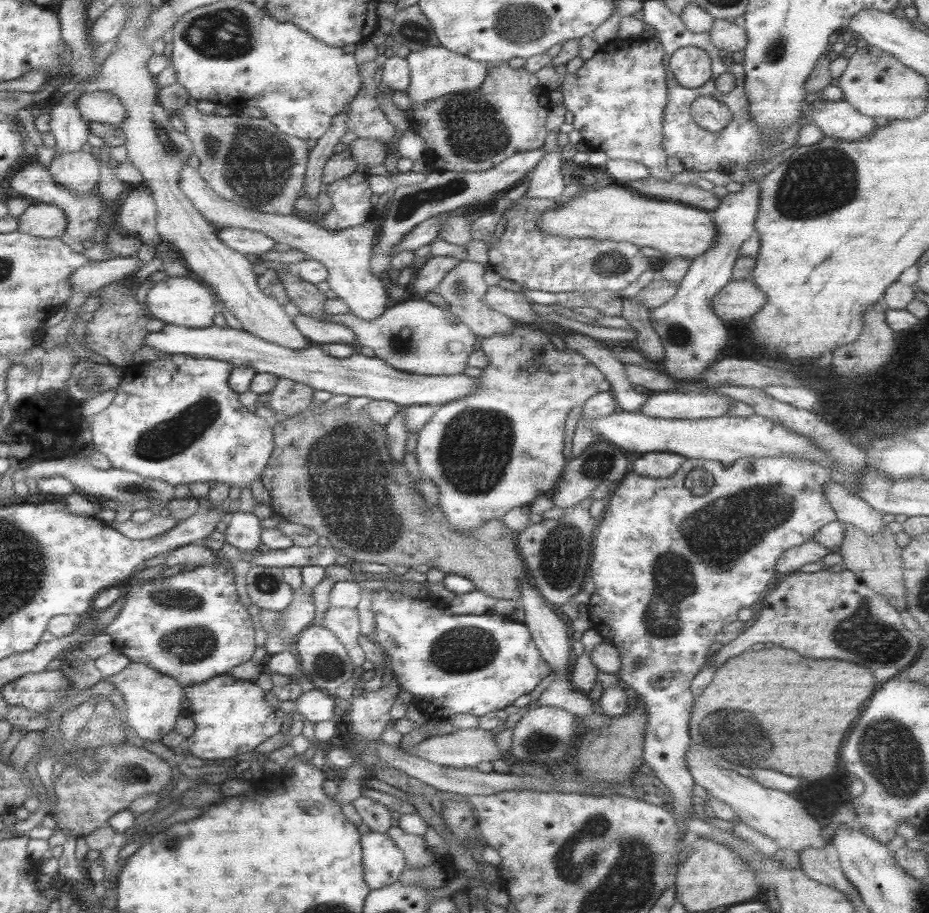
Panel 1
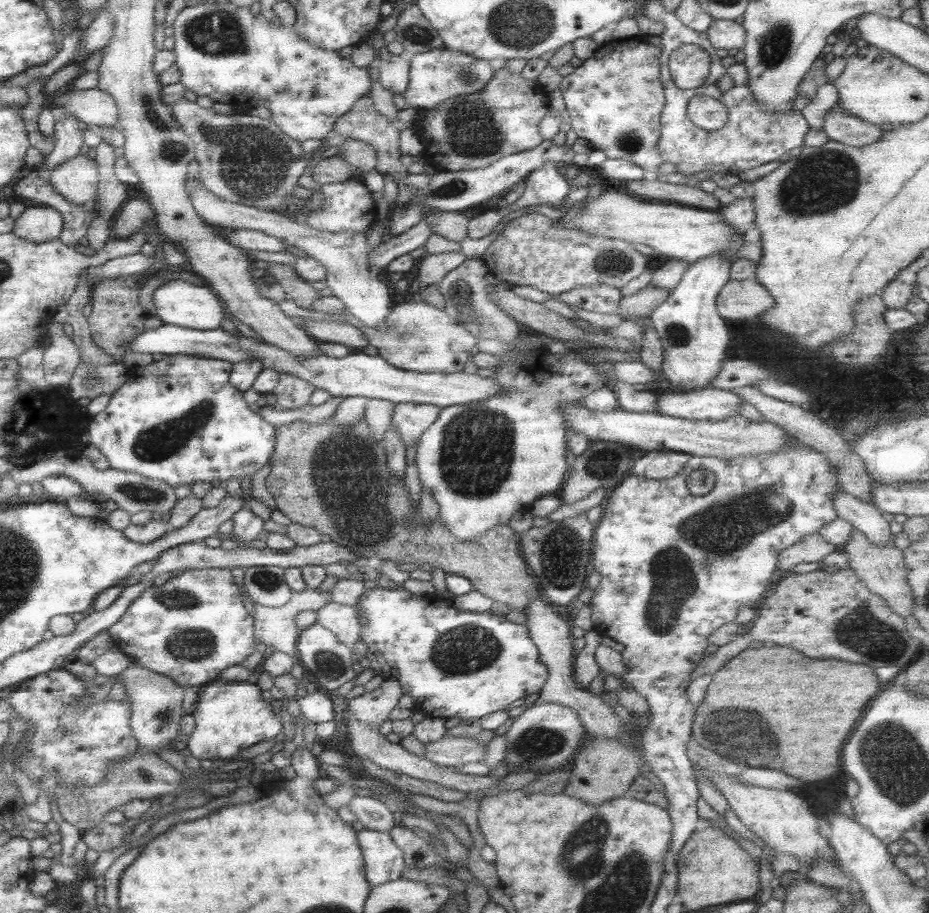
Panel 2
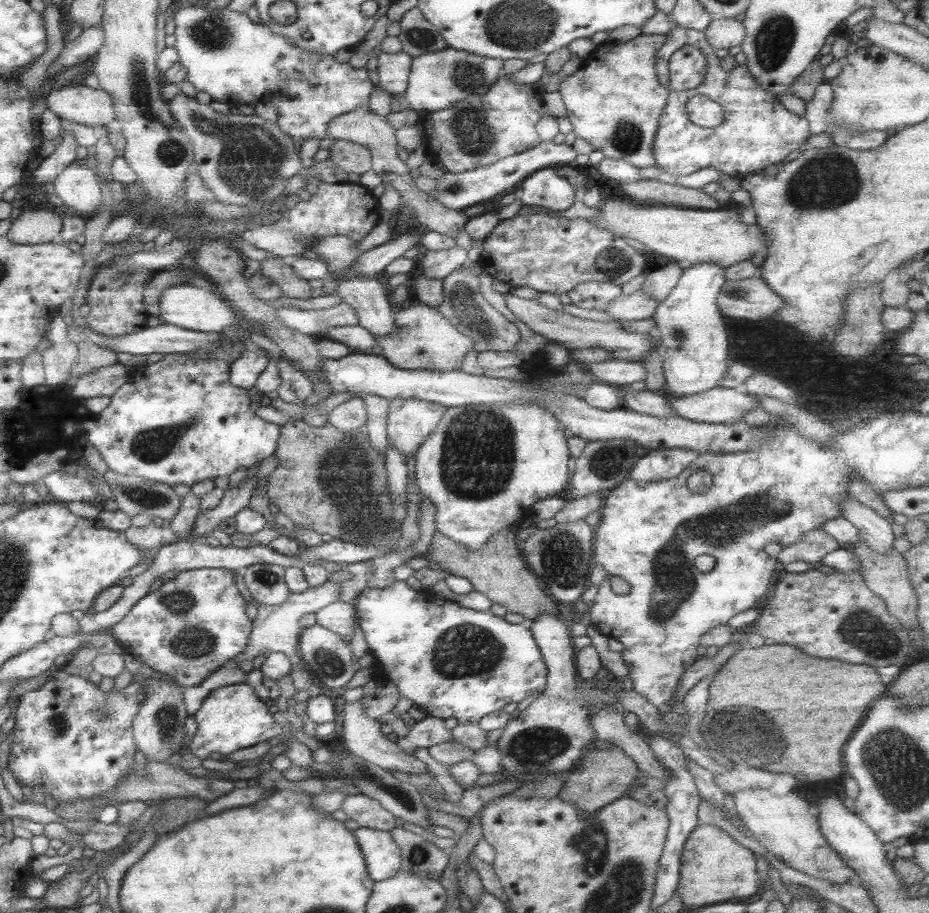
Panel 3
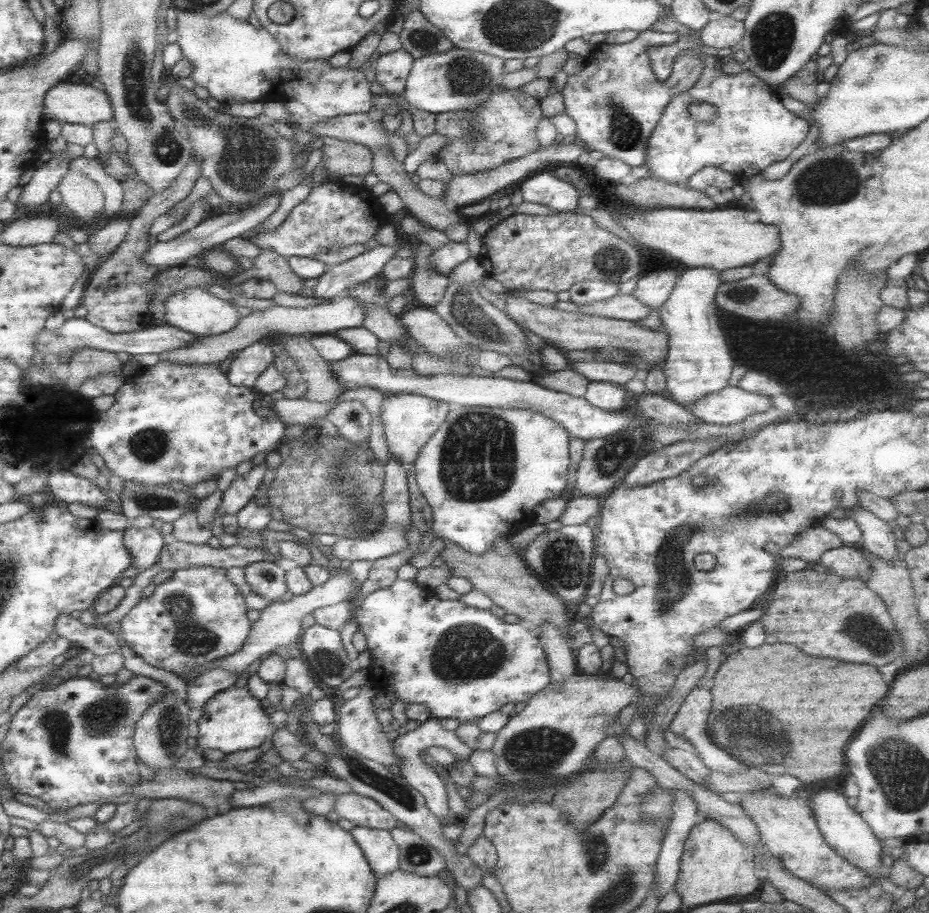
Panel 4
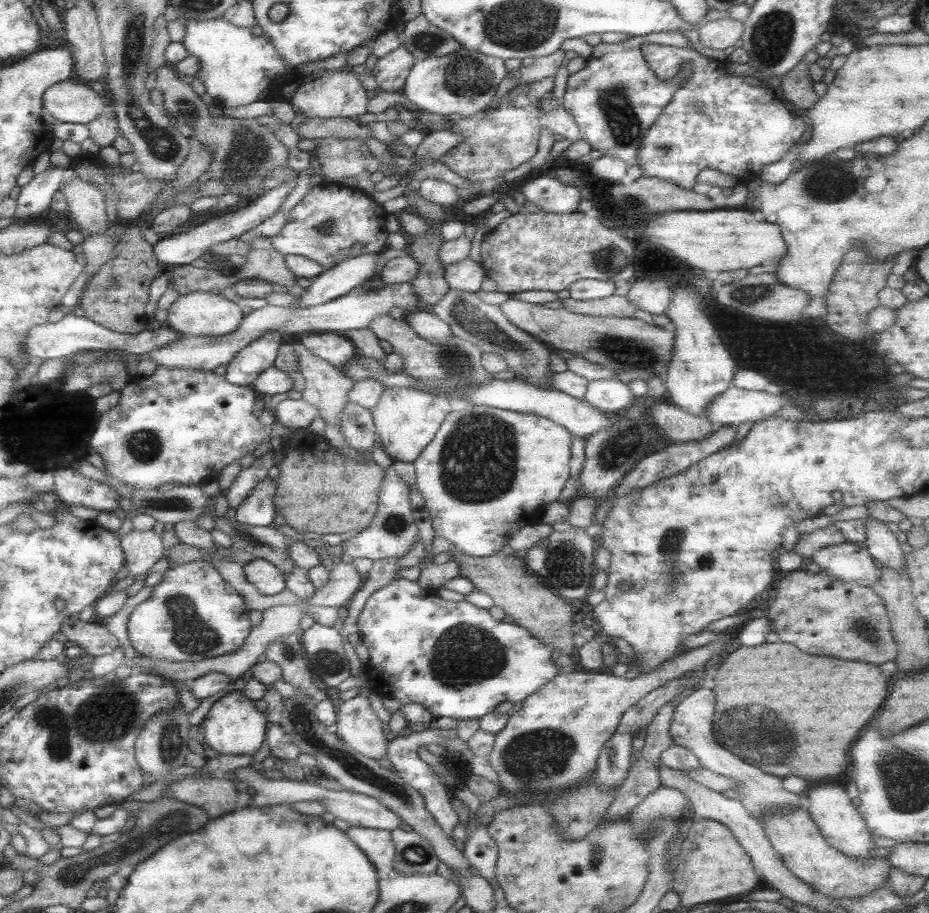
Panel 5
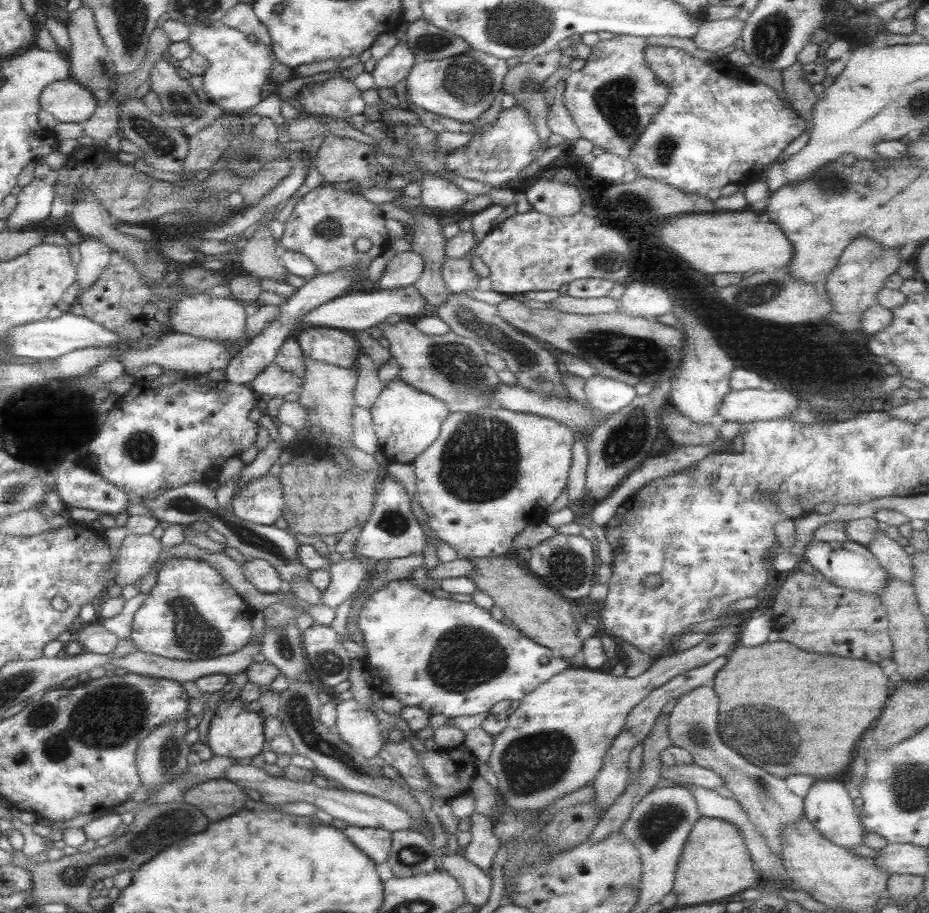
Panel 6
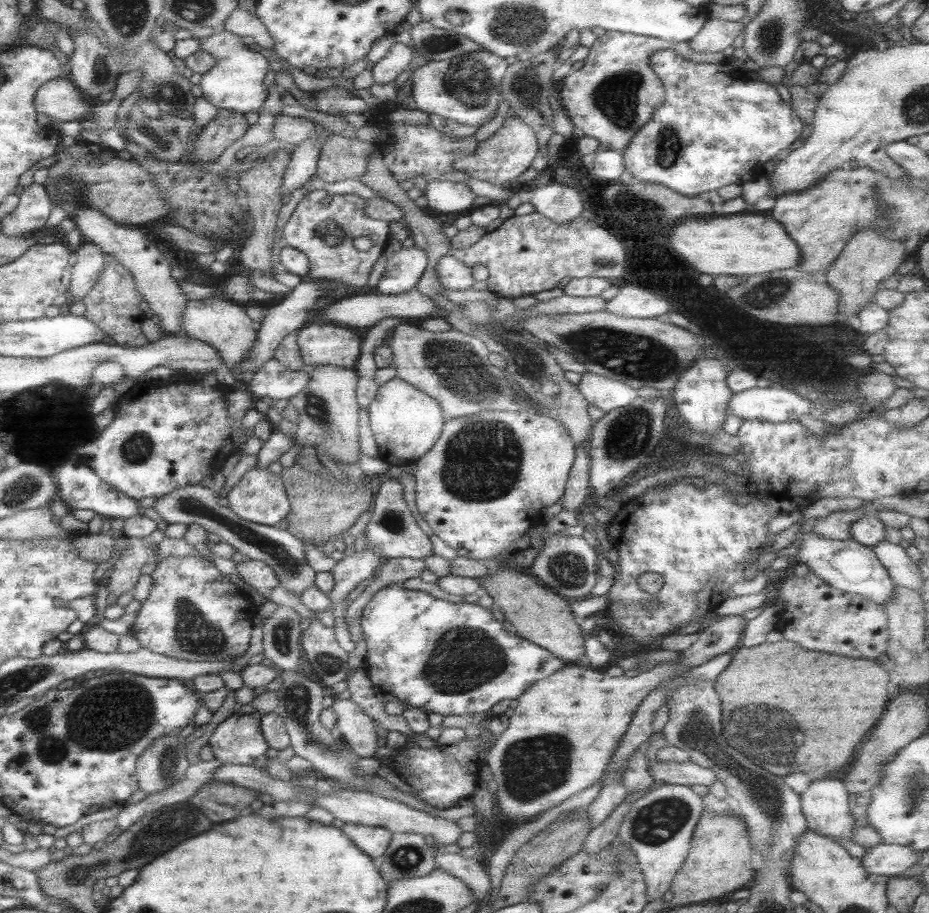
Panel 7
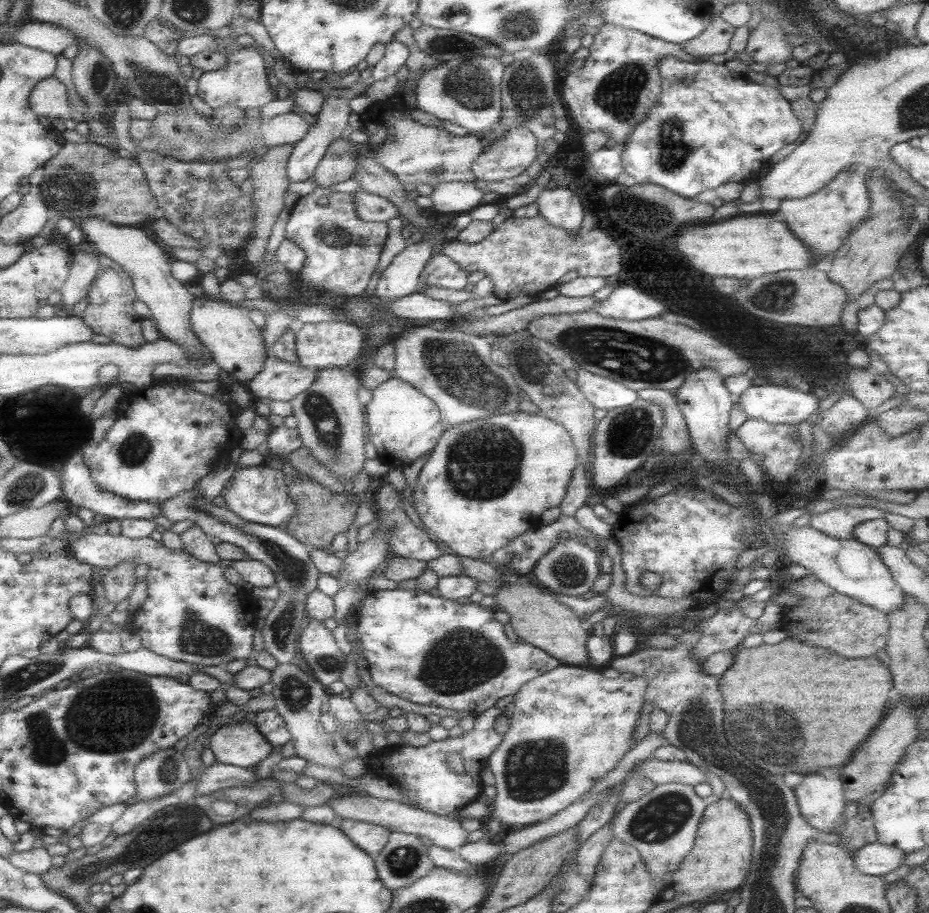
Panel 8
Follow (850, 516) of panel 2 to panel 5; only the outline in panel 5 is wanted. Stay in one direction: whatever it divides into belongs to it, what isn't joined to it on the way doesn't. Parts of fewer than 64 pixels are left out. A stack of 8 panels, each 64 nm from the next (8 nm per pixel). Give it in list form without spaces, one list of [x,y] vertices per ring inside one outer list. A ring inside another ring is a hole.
[[[866,515],[866,542],[863,546],[868,550],[868,554],[872,556],[876,563],[890,567],[898,571],[898,569],[906,569],[906,558],[904,552],[900,549],[900,543],[896,539],[896,535],[892,533],[884,523],[878,519]]]

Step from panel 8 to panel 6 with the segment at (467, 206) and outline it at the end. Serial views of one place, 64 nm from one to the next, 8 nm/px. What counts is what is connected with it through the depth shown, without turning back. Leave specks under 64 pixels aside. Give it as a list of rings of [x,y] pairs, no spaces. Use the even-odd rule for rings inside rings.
[[[424,172],[421,181],[422,206],[426,208],[438,208],[438,210],[452,210],[462,208],[462,205],[469,200],[458,186],[443,178],[436,178]]]

